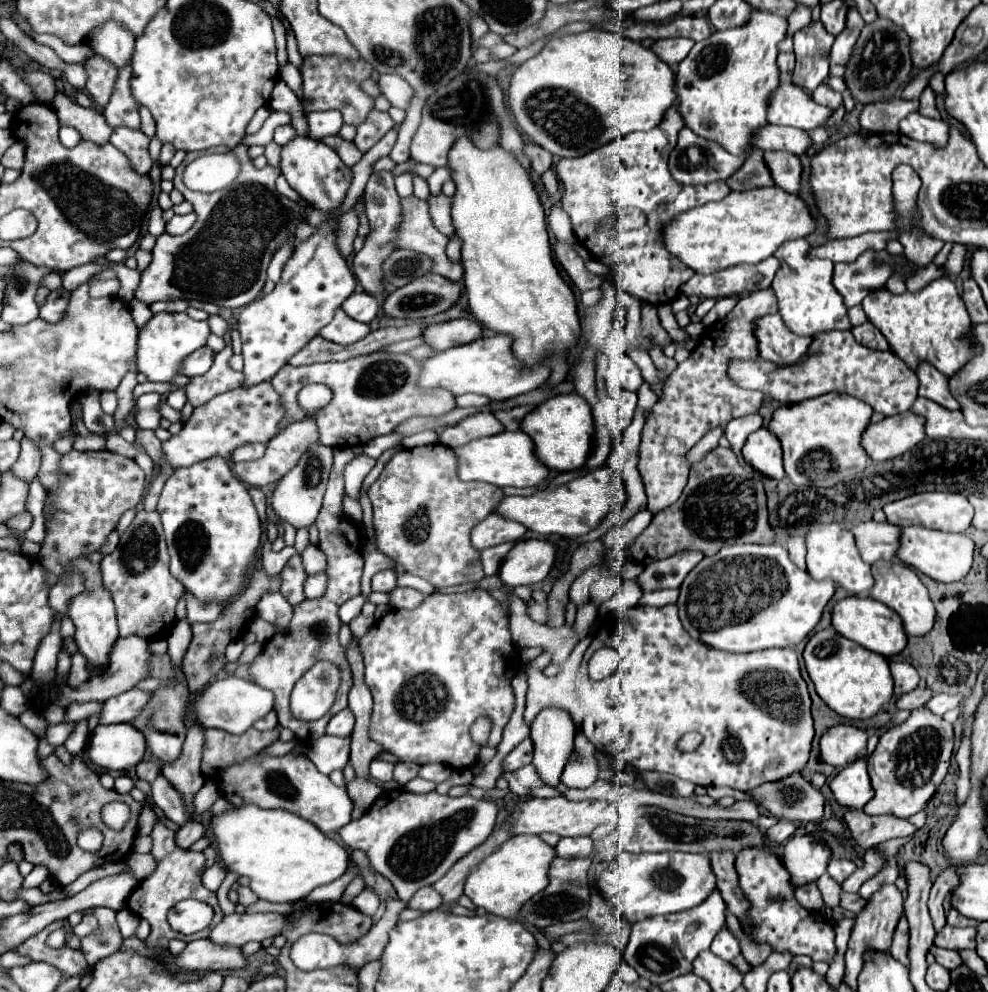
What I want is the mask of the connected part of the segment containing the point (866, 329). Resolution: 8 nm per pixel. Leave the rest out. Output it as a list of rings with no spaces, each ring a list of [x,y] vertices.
[[[865,322],[861,326],[855,326],[851,332],[853,332],[855,340],[861,346],[867,346],[871,350],[889,350],[889,344],[887,344],[885,336],[873,324],[869,324],[869,322]]]

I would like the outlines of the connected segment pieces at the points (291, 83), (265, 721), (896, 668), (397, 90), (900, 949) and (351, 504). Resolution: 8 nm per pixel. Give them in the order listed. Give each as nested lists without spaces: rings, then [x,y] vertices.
[[[287,64],[287,66],[281,68],[281,78],[283,78],[283,82],[297,94],[297,98],[301,100],[301,98],[303,98],[303,94],[301,94],[301,84],[303,84],[301,72],[299,72],[293,64]]]
[[[271,710],[267,716],[259,718],[253,726],[255,726],[257,730],[273,730],[273,728],[277,728],[277,718],[275,718],[275,712]]]
[[[891,660],[889,666],[891,666],[891,676],[895,680],[895,688],[893,688],[895,696],[901,696],[901,694],[911,692],[911,690],[917,688],[919,676],[917,676],[917,670],[911,664],[907,664],[907,662],[893,662]]]
[[[381,74],[379,88],[385,94],[385,98],[397,108],[405,108],[405,104],[409,104],[409,96],[413,96],[413,90],[409,88],[409,84],[405,84],[405,80],[393,74]]]
[[[901,920],[895,928],[895,936],[893,936],[893,946],[889,950],[889,954],[899,960],[905,968],[909,968],[909,956],[907,956],[907,950],[909,950],[909,926],[907,926],[907,920]]]
[[[345,494],[345,498],[343,500],[343,510],[345,512],[345,516],[347,516],[351,521],[356,523],[362,522],[363,511],[359,501],[351,498],[347,494]]]

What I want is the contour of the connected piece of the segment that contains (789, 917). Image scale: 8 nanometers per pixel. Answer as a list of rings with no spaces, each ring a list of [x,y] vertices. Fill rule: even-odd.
[[[747,848],[745,852],[737,852],[735,870],[739,876],[739,888],[743,896],[749,900],[747,910],[747,928],[743,928],[745,936],[755,942],[767,942],[773,952],[789,952],[793,956],[811,956],[813,962],[827,962],[831,964],[837,948],[835,948],[835,930],[833,926],[821,918],[821,912],[803,908],[795,898],[795,884],[791,882],[789,872],[779,864],[775,856],[761,852],[759,848]],[[775,896],[781,896],[781,902],[773,902]]]

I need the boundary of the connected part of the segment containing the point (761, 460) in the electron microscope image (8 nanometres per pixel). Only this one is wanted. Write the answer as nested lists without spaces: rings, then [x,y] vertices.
[[[761,428],[759,432],[753,432],[753,436],[747,438],[743,446],[743,458],[749,466],[753,466],[757,472],[769,478],[781,480],[785,476],[783,460],[781,460],[781,444],[765,428]]]

